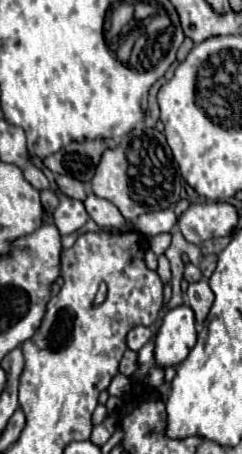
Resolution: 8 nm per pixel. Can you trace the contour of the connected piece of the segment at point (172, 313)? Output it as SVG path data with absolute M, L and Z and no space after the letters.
M188 305L168 309L156 335L156 363L160 367L180 365L196 345L194 311Z

